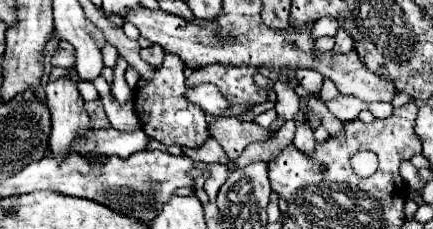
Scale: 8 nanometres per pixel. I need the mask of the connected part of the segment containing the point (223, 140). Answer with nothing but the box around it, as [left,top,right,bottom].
[209,116,271,160]

